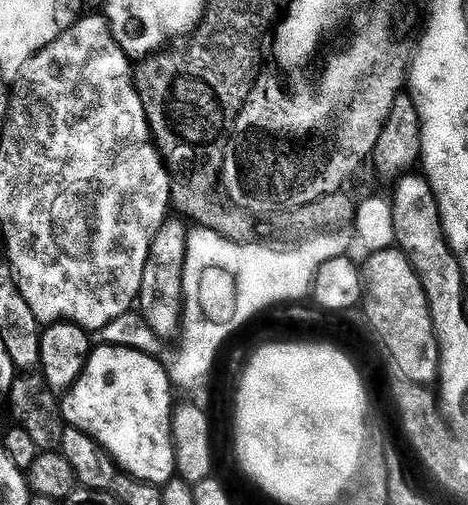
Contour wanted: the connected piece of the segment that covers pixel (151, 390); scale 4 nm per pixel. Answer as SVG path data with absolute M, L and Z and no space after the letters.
M102 344L95 347L90 352L85 360L82 372L78 376L78 380L68 389L68 391L61 397L62 413L61 419L67 425L71 422L90 422L90 428L106 428L106 444L110 446L112 455L109 457L113 463L118 463L123 473L128 476L135 476L137 480L142 480L146 484L156 484L165 486L175 479L176 465L174 462L174 441L170 434L170 418L172 415L172 403L170 404L170 380L166 377L165 372L158 366L159 361L155 357L149 356L146 353L138 352L132 348L122 348L120 345Z

